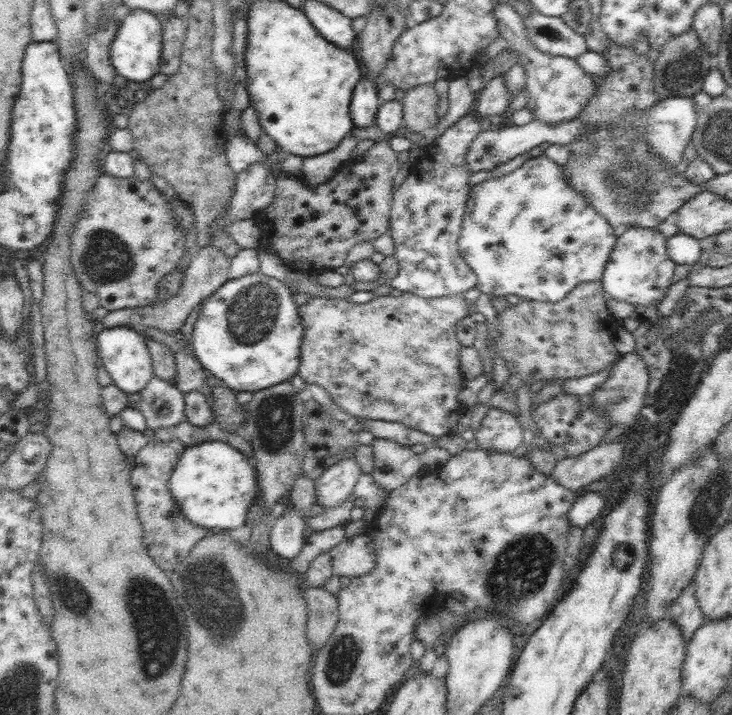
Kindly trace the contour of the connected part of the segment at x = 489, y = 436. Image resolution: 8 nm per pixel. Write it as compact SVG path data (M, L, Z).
M493 407L489 408L479 429L475 431L480 448L499 453L512 453L526 437L513 412Z

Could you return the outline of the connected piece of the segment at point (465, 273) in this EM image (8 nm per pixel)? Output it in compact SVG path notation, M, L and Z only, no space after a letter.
M472 112L459 122L450 126L444 134L421 149L420 156L412 163L408 177L395 189L390 222L394 222L395 244L394 258L398 261L399 271L390 280L389 285L403 293L414 293L424 298L438 298L453 293L463 293L474 288L477 283L476 273L462 258L458 248L458 237L464 222L466 201L472 187L468 186L468 178L472 175L465 160L474 138L482 132L479 117Z

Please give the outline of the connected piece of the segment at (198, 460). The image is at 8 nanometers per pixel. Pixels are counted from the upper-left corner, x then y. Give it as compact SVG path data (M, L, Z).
M211 438L198 445L186 446L170 475L169 491L187 520L196 526L217 531L235 529L246 523L248 512L258 494L257 482L256 470L253 470L242 450L232 446L223 438Z

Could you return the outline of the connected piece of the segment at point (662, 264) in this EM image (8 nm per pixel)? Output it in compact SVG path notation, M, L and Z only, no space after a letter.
M627 227L619 232L614 250L608 259L601 283L609 298L630 304L648 306L666 298L676 263L668 256L666 237L658 229Z

